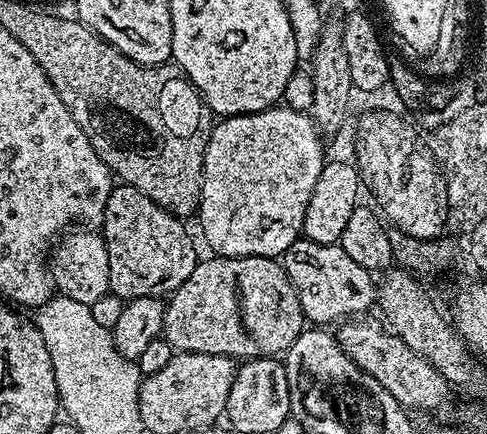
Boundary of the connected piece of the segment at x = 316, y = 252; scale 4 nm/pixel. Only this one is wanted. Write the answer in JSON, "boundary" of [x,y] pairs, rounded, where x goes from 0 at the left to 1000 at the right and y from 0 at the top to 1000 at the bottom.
{"boundary":[[[612,546],[581,590],[581,613],[618,696],[628,737],[643,749],[690,747],[719,730],[741,730],[776,687],[768,636],[731,606],[700,571],[698,558],[651,562],[628,546]]]}

